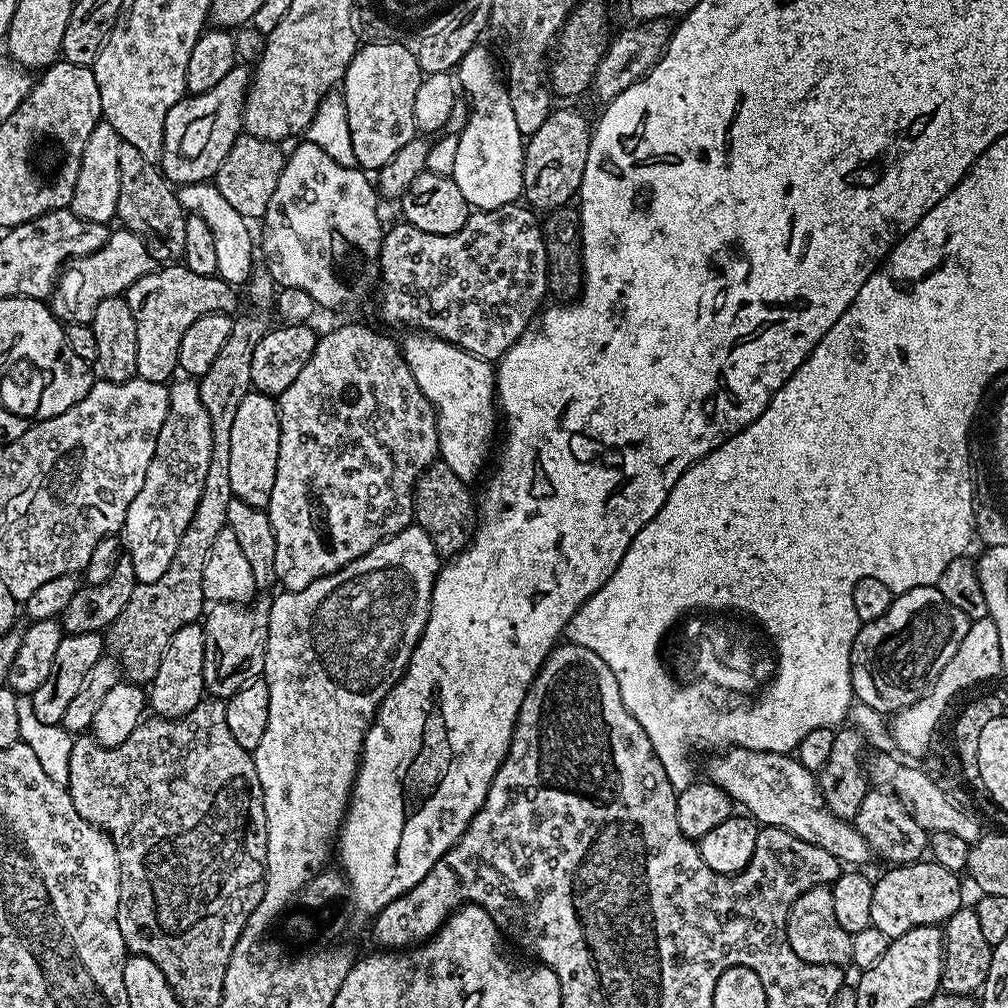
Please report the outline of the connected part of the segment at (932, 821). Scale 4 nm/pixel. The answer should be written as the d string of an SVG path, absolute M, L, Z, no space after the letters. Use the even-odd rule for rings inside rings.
M876 756L873 760L871 757L866 771L873 785L884 790L891 790L910 810L910 814L914 814L914 822L918 822L918 826L925 828L929 834L933 832L955 834L957 838L966 838L969 842L980 839L982 829L980 829L979 822L970 813L963 812L956 802L944 796L942 790L938 790L936 783L924 773L923 767L907 768L903 764L905 763L903 759L892 756Z

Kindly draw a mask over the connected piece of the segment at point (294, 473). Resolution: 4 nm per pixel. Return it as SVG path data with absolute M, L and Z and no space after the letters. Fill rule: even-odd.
M344 324L341 328L332 328L328 333L321 335L314 346L314 354L310 354L310 362L306 362L306 366L302 366L302 371L298 373L298 378L294 378L294 382L290 382L290 386L286 386L286 390L278 398L280 405L280 445L278 446L278 470L274 478L274 490L270 494L270 502L266 509L270 522L274 526L274 542L278 542L278 555L274 558L274 566L276 567L276 579L287 591L297 592L306 586L310 586L310 582L314 582L323 576L334 574L338 570L342 570L350 562L354 562L358 558L362 558L374 546L378 546L383 540L389 540L394 534L398 534L409 524L413 523L412 514L412 493L416 487L416 480L421 476L431 464L437 463L440 455L440 447L438 446L438 426L436 425L436 411L432 409L432 403L426 398L426 394L422 394L422 390L418 386L418 382L414 382L414 374L410 374L410 366L406 366L404 354L399 343L396 344L388 336L383 336L380 332L375 332L372 328L367 328L364 324Z

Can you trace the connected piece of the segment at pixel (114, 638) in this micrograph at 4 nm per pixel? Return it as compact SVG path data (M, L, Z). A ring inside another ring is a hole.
M256 266L252 269L242 292L242 307L232 321L230 338L226 338L222 350L218 350L218 358L214 358L210 370L199 377L202 406L206 406L206 414L210 414L214 438L204 493L194 510L192 524L182 534L170 566L166 566L166 574L162 574L158 582L137 583L134 594L130 594L130 602L126 602L126 610L122 610L106 630L107 647L111 655L120 661L123 675L131 683L144 686L151 682L154 674L158 674L162 654L166 654L174 633L182 626L197 623L205 611L202 574L206 571L206 558L210 558L210 549L214 547L218 534L228 527L228 511L234 499L230 490L230 426L234 426L234 414L242 398L253 391L250 362L254 359L258 342L262 342L265 332L271 332L274 327L277 291L278 285L268 268Z

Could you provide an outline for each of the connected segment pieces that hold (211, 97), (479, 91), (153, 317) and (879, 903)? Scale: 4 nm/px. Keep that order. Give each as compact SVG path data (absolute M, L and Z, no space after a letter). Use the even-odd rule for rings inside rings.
M244 62L237 63L236 67L214 86L214 90L205 92L193 92L185 95L184 99L178 101L166 114L164 123L164 145L162 154L158 161L158 167L164 173L164 179L173 186L185 184L196 184L204 181L211 181L216 172L226 162L226 154L230 154L230 146L240 135L244 126L244 99L248 93L248 86L252 83L252 72L244 65Z
M484 46L472 48L460 60L454 72L455 79L466 97L470 111L466 126L458 133L458 142L454 147L454 170L452 181L462 190L462 198L473 208L482 212L494 210L498 206L517 203L524 190L524 146L526 137L518 130L514 119L514 110L510 106L510 94L505 81L496 73L496 64Z
M180 262L157 267L150 274L138 278L138 282L128 288L126 299L134 314L134 326L138 330L136 376L146 382L159 384L168 384L177 375L178 346L182 346L186 330L190 330L198 318L211 312L232 314L238 308L235 287L217 275L194 274L194 270L184 267Z
M931 859L917 860L914 864L898 864L889 867L880 877L875 877L872 889L874 898L870 905L870 918L872 927L882 930L889 938L906 934L906 930L914 930L918 926L927 924L943 925L965 903L964 888L960 885L961 877L957 873L946 870L946 866L938 866Z

